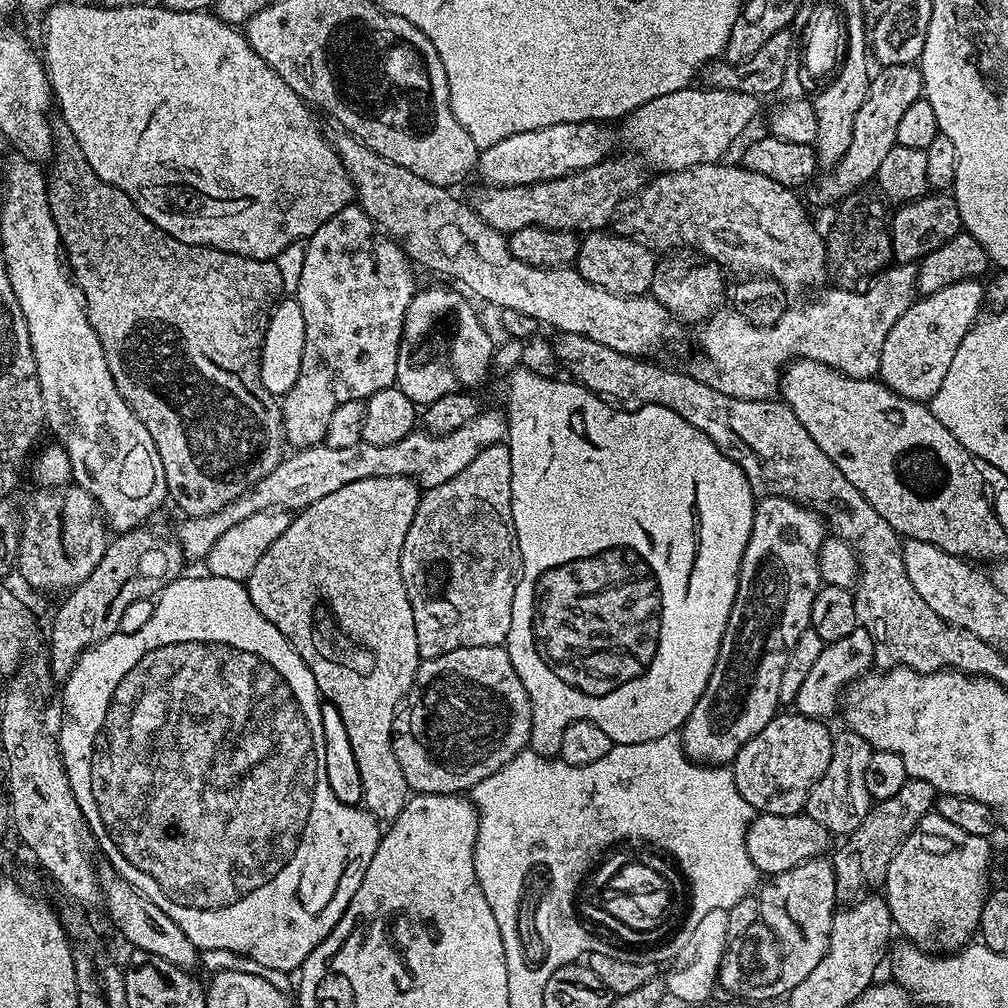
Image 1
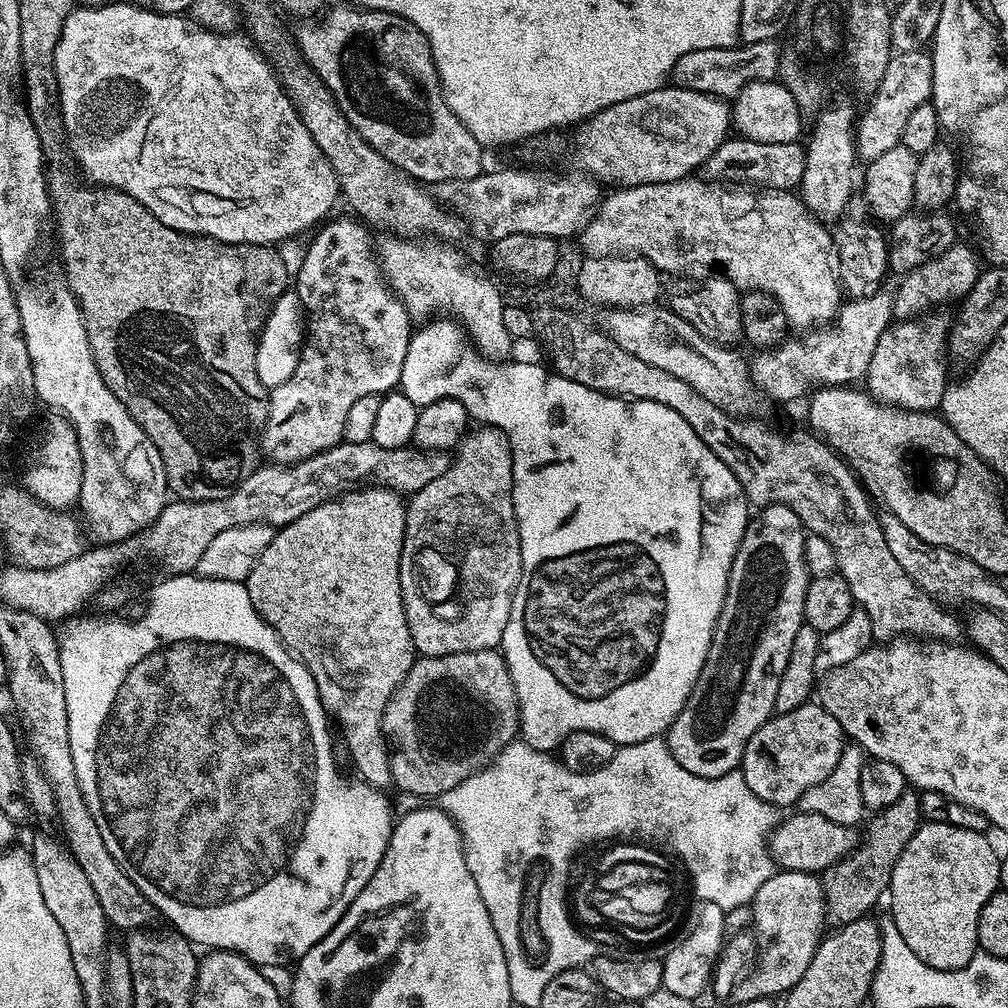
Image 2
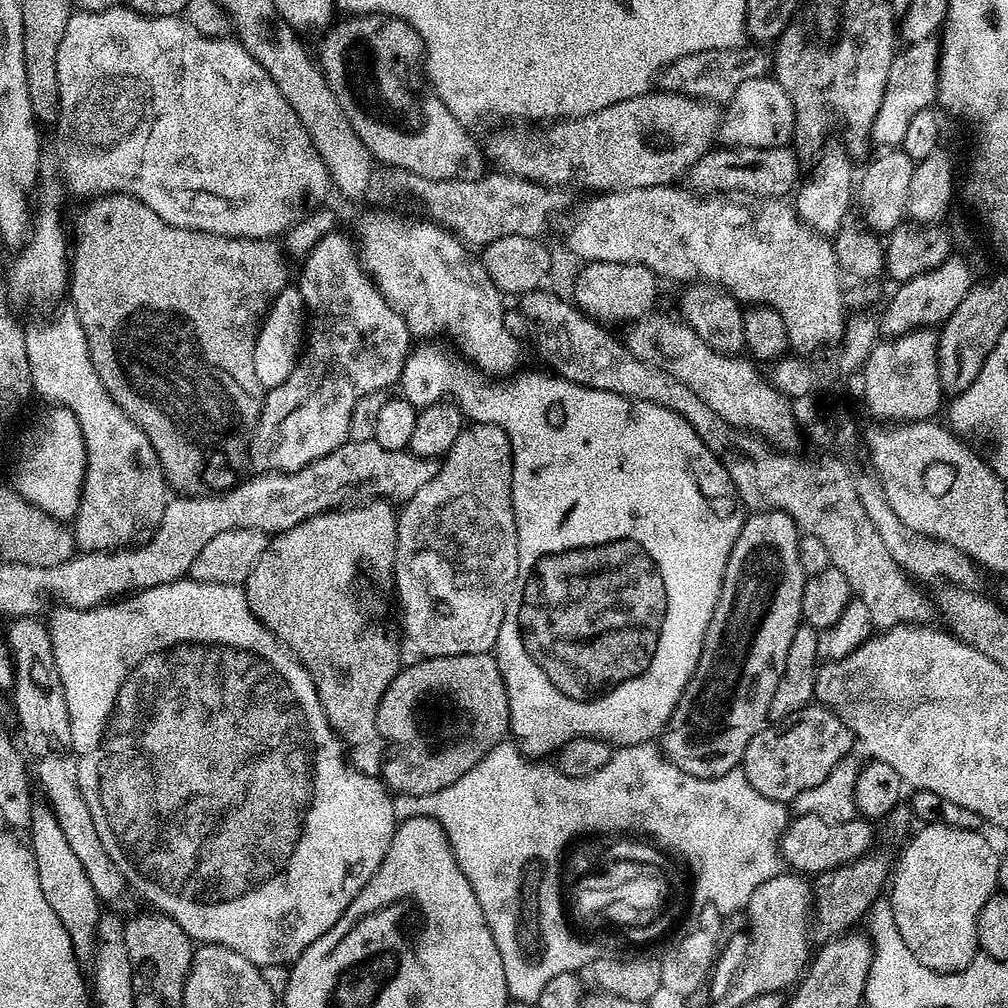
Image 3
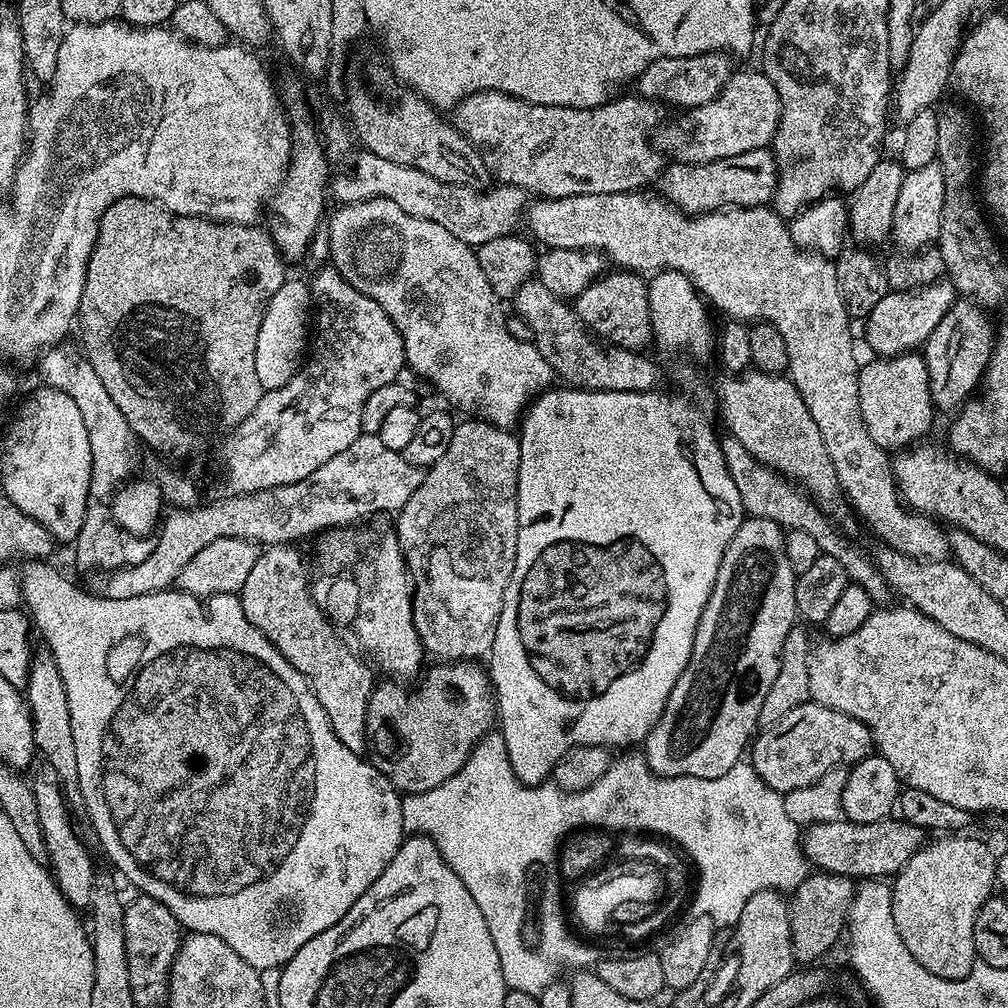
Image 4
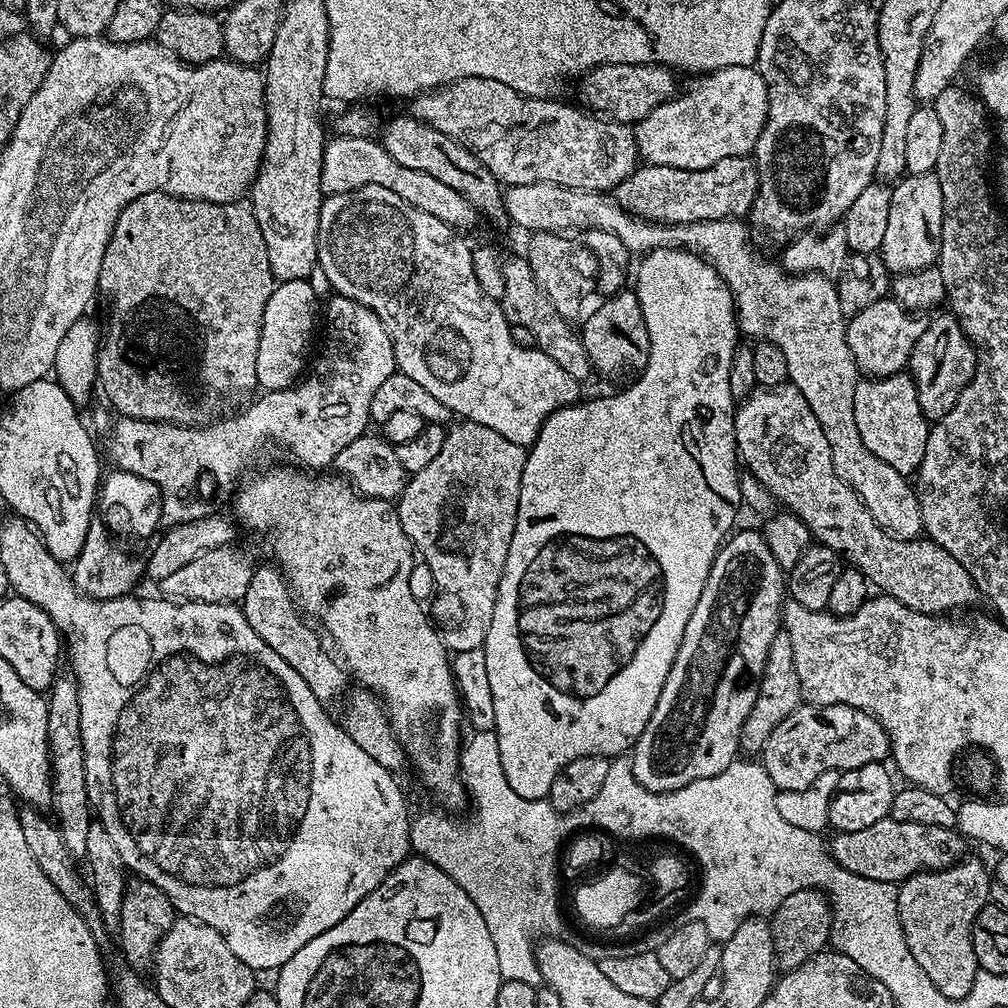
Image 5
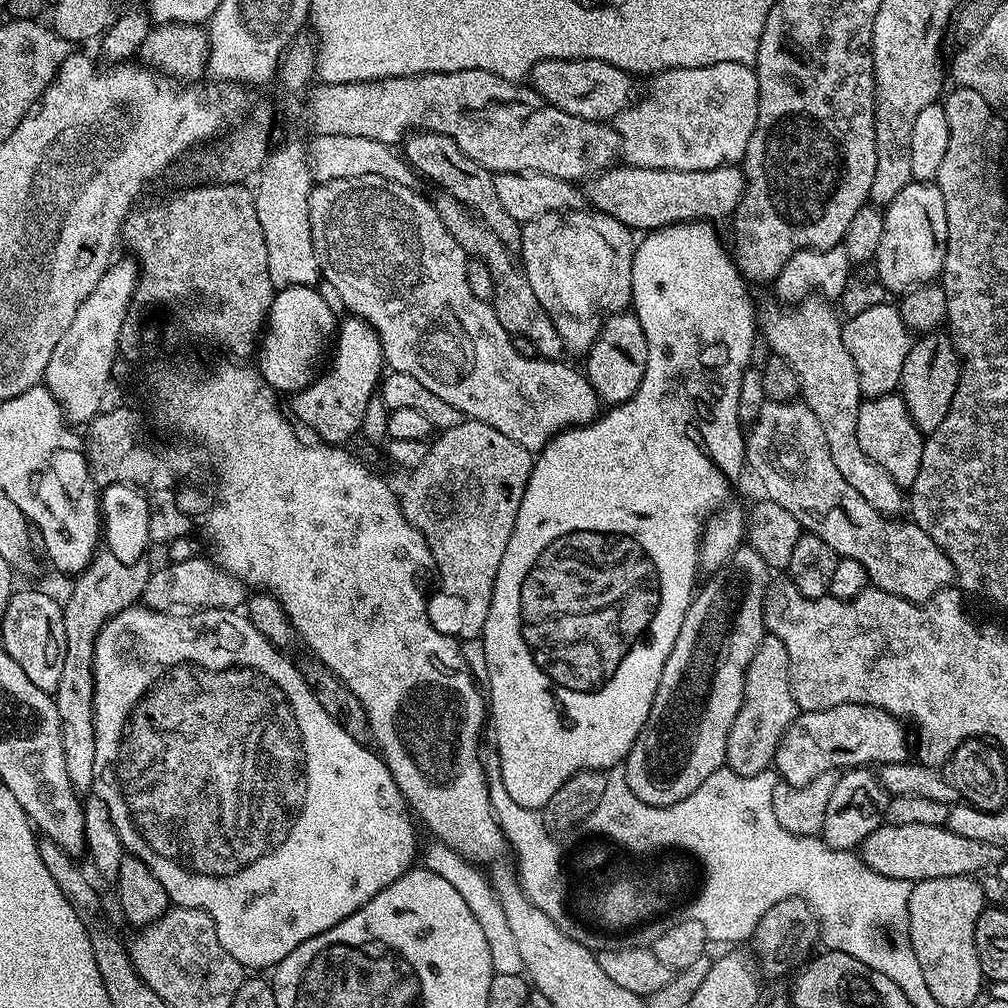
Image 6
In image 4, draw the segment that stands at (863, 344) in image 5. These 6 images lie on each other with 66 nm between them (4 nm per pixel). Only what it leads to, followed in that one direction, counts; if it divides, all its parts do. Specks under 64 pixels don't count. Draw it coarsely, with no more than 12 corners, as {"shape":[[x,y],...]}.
{"shape":[[951,280],[884,293],[863,321],[880,358],[919,349],[958,293]]}

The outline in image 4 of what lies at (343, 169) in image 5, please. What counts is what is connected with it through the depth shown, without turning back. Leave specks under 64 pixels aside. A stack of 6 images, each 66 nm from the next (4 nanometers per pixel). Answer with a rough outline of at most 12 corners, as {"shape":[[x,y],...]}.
{"shape":[[364,150],[340,204],[393,200],[473,246],[513,235],[523,188],[430,178]]}

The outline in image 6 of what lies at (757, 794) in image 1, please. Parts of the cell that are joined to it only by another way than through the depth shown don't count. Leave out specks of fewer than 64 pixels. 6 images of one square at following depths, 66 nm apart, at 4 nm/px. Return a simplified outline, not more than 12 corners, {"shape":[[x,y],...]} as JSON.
{"shape":[[878,706],[800,712],[774,771],[823,772],[902,763],[905,725]]}

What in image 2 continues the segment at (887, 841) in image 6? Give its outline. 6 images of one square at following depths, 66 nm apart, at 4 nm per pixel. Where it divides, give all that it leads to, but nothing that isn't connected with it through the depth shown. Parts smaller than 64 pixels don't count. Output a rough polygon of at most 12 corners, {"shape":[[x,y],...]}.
{"shape":[[793,811],[766,840],[773,865],[822,874],[858,832]]}

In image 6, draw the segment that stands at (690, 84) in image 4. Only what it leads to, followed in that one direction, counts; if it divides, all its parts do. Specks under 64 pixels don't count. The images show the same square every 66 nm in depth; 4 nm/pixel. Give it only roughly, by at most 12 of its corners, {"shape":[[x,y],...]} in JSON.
{"shape":[[543,60],[530,87],[579,120],[633,103],[633,73],[601,60]]}

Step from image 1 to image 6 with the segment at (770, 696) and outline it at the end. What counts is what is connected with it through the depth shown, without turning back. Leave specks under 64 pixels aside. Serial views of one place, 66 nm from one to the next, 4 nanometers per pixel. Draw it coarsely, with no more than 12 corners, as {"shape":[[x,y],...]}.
{"shape":[[741,546],[693,595],[622,764],[650,806],[725,767],[766,635]]}

